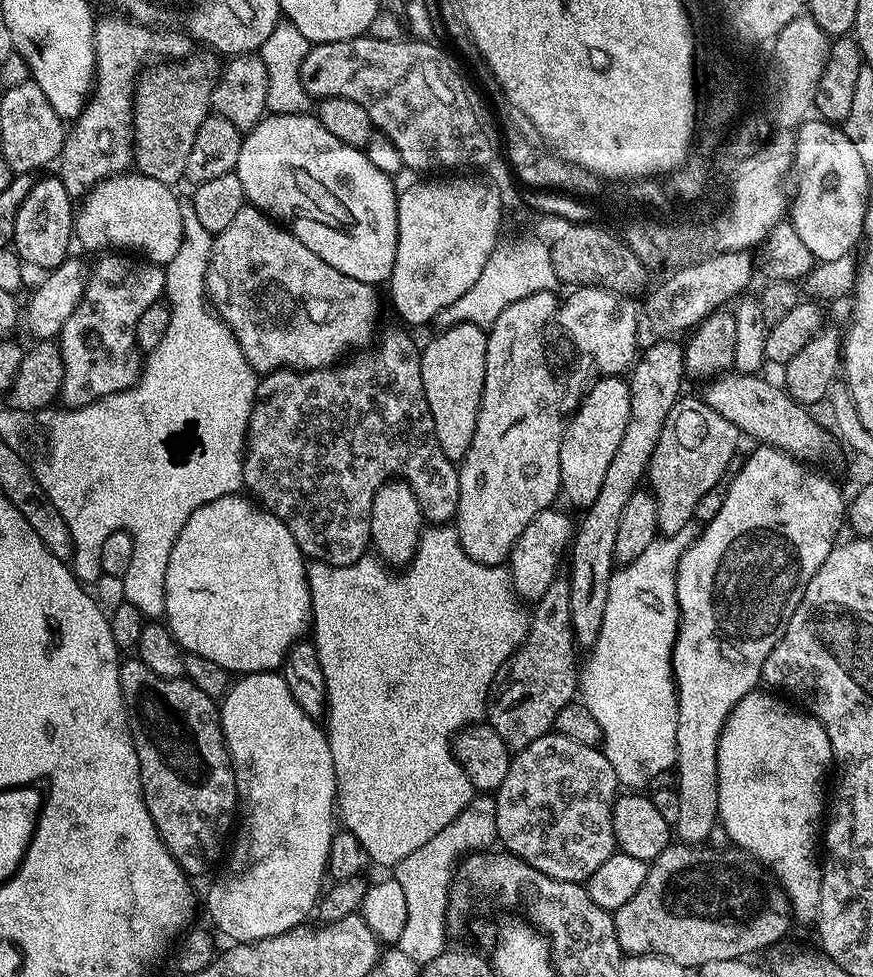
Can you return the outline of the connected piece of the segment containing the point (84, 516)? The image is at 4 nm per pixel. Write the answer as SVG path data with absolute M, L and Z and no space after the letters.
M184 198L180 200L181 218L182 218L182 240L178 249L178 254L170 259L170 262L164 268L164 296L166 303L170 308L170 326L166 328L166 338L158 342L154 351L147 353L146 359L142 364L140 379L126 389L125 392L110 394L101 400L95 400L93 404L82 404L79 406L68 406L63 410L65 412L56 412L48 420L48 437L44 440L44 453L37 460L34 460L34 471L36 481L46 490L50 502L62 514L62 522L70 530L72 539L72 559L70 567L76 579L85 586L95 585L97 578L101 576L100 559L102 558L102 544L109 538L110 534L120 530L124 524L140 524L140 520L156 520L156 528L160 528L160 540L168 540L168 544L173 547L176 544L178 534L182 526L203 504L214 502L222 497L235 495L241 491L244 481L244 458L246 451L246 437L248 432L249 416L252 413L252 402L256 398L256 386L258 383L258 373L246 362L238 342L228 325L216 315L208 298L208 283L206 274L208 273L208 263L212 253L213 233L202 226L198 214L194 214L194 206L191 199Z

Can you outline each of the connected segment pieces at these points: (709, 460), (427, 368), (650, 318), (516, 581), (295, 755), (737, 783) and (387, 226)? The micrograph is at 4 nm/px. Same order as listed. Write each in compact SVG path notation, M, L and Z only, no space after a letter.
M703 398L677 400L674 410L670 410L670 418L666 418L666 426L662 426L662 434L658 434L658 446L654 446L654 454L648 463L647 483L656 497L658 506L658 529L661 533L677 532L686 526L686 522L694 519L698 498L715 488L719 480L725 479L730 458L738 454L736 443L742 440L742 434L718 410L714 410Z
M451 324L437 333L428 345L423 345L420 353L422 386L434 418L438 446L442 446L442 454L446 454L446 458L459 462L466 450L470 450L474 426L478 422L482 386L486 378L488 334L476 324Z
M745 250L738 252L716 252L715 255L696 264L690 264L660 283L644 300L641 301L640 311L636 314L636 343L641 349L654 346L663 340L671 340L679 337L679 332L687 333L696 327L710 313L721 309L728 299L731 301L739 297L747 288L752 272L754 276L754 262L750 260L750 254Z
M553 506L542 510L518 534L518 542L514 542L512 552L507 558L506 567L512 577L512 587L525 601L535 602L550 590L550 586L558 579L556 572L560 568L560 559L565 559L570 548L570 541L574 535L574 520L564 512L559 512L559 507Z
M273 670L271 672L250 672L239 677L240 680L231 685L228 691L224 693L222 699L219 701L218 707L220 709L220 725L222 726L222 730L224 731L224 741L226 742L226 746L228 747L228 757L232 760L232 769L234 770L234 778L236 779L236 798L238 801L238 827L234 832L234 839L230 844L230 851L226 856L226 863L219 869L220 877L217 878L216 881L213 882L212 885L208 888L208 916L210 919L216 923L215 931L219 933L221 932L224 936L229 936L229 941L232 942L247 942L249 940L261 940L262 938L270 938L271 936L277 936L278 934L282 934L283 932L289 932L291 928L301 927L305 923L304 920L308 915L313 915L314 909L317 907L318 901L322 896L322 889L325 887L324 880L326 881L326 873L328 871L328 855L330 854L330 846L332 845L332 838L334 835L334 827L332 828L332 818L334 822L334 813L337 811L336 806L336 775L334 774L334 758L330 754L330 746L328 745L328 734L327 731L324 731L320 728L315 719L313 717L308 716L306 714L306 710L302 710L302 706L298 706L298 702L294 702L294 694L290 694L290 686L286 686L286 682L284 681L283 675L279 671Z
M757 690L751 696L742 698L738 706L734 706L734 710L726 718L724 729L720 735L718 742L718 810L720 811L719 827L724 828L724 832L737 845L735 846L741 852L748 852L755 860L767 866L773 877L778 881L784 893L792 901L793 915L797 921L808 920L815 921L816 915L820 912L820 903L822 902L822 867L821 857L818 855L818 833L822 828L822 821L826 816L826 788L824 792L824 775L829 775L830 769L833 767L832 747L830 746L830 738L826 734L824 727L818 723L813 716L805 714L799 707L793 706L787 699L779 700L779 695L769 693L764 690Z
M268 114L244 136L235 173L242 182L245 201L251 207L264 213L269 220L275 220L277 224L287 228L294 234L294 238L298 238L298 242L302 242L302 246L307 246L313 254L318 254L318 258L322 258L322 262L334 266L334 270L346 274L346 278L358 278L358 282L380 286L383 280L384 283L391 281L394 258L398 250L398 210L396 209L398 188L392 185L394 183L393 177L385 175L384 172L374 166L374 162L370 162L367 151L344 144L338 138L334 138L334 134L330 134L330 130L326 130L326 126L322 126L322 122L315 115L286 114L285 116L277 116Z

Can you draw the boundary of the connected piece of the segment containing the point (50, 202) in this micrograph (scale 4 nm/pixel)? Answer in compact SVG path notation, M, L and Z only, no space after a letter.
M52 174L45 180L37 179L32 185L30 194L22 202L18 210L18 218L14 222L12 244L17 256L25 265L33 264L36 268L51 270L68 259L70 247L74 244L73 219L74 198L62 186L59 175Z

